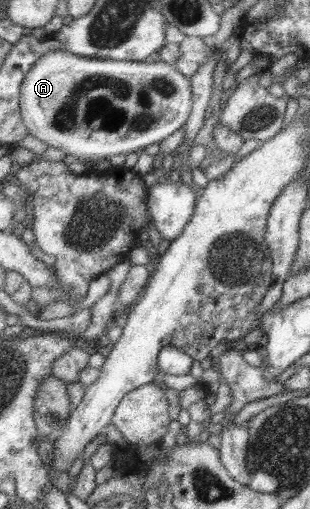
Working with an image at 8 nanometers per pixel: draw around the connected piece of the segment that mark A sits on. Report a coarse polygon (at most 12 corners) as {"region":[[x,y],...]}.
{"region":[[55,49],[21,81],[30,136],[94,163],[191,111],[163,61]]}

